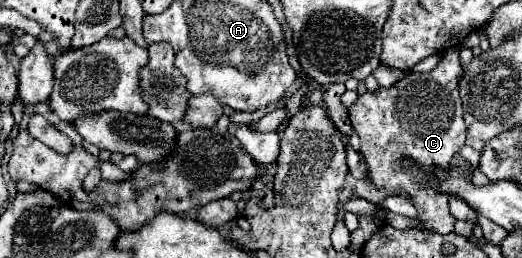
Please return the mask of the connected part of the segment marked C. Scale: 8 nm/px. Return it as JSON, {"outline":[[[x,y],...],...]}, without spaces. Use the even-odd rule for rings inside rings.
{"outline":[[[450,47],[434,71],[410,73],[392,87],[380,87],[368,91],[356,99],[350,107],[350,121],[360,137],[360,153],[368,165],[370,181],[384,189],[386,195],[406,193],[412,205],[418,209],[418,229],[446,235],[454,229],[456,219],[448,209],[448,195],[444,191],[424,187],[424,179],[432,177],[436,169],[446,171],[450,159],[464,145],[466,125],[462,119],[462,103],[458,95],[458,79],[462,65],[458,49]],[[404,159],[412,159],[420,175],[412,175],[400,169]]]}

